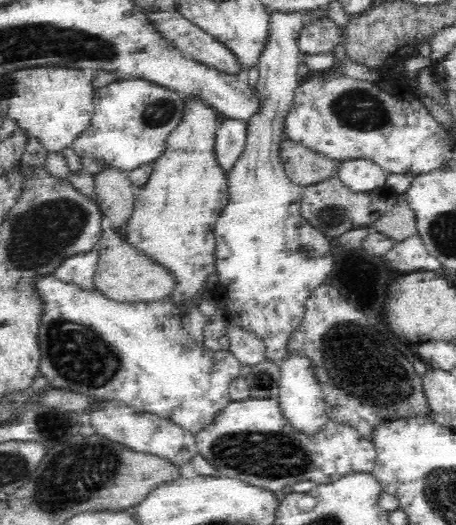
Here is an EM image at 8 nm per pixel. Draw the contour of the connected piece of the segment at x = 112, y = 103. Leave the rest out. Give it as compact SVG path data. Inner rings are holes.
M123 79L95 88L93 95L89 125L70 144L85 172L94 176L109 168L127 173L162 157L168 135L183 113L181 93L146 79Z

